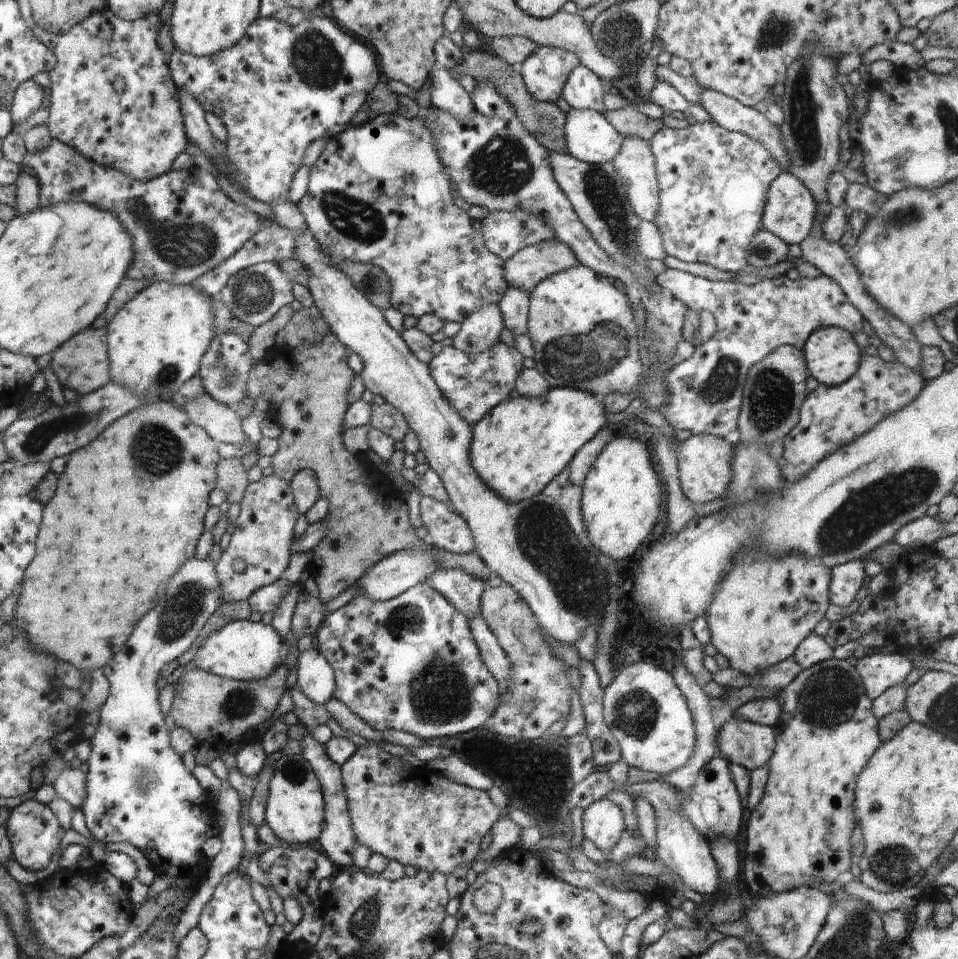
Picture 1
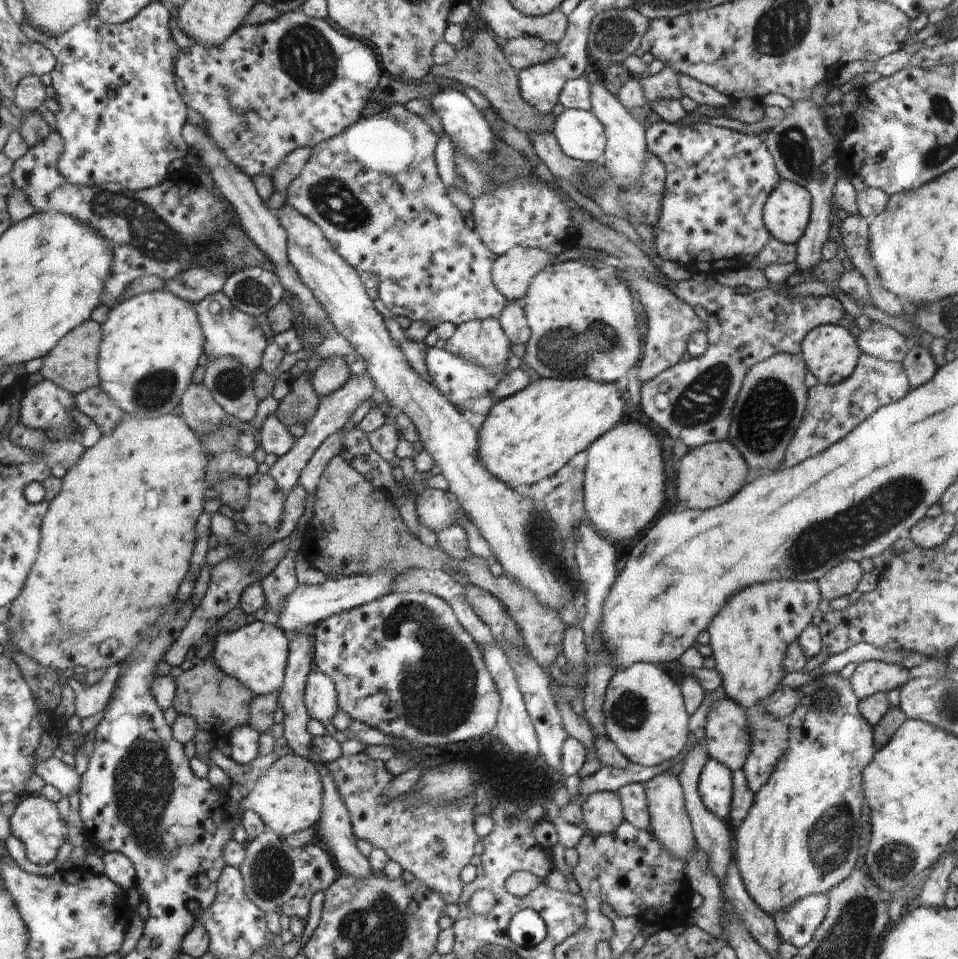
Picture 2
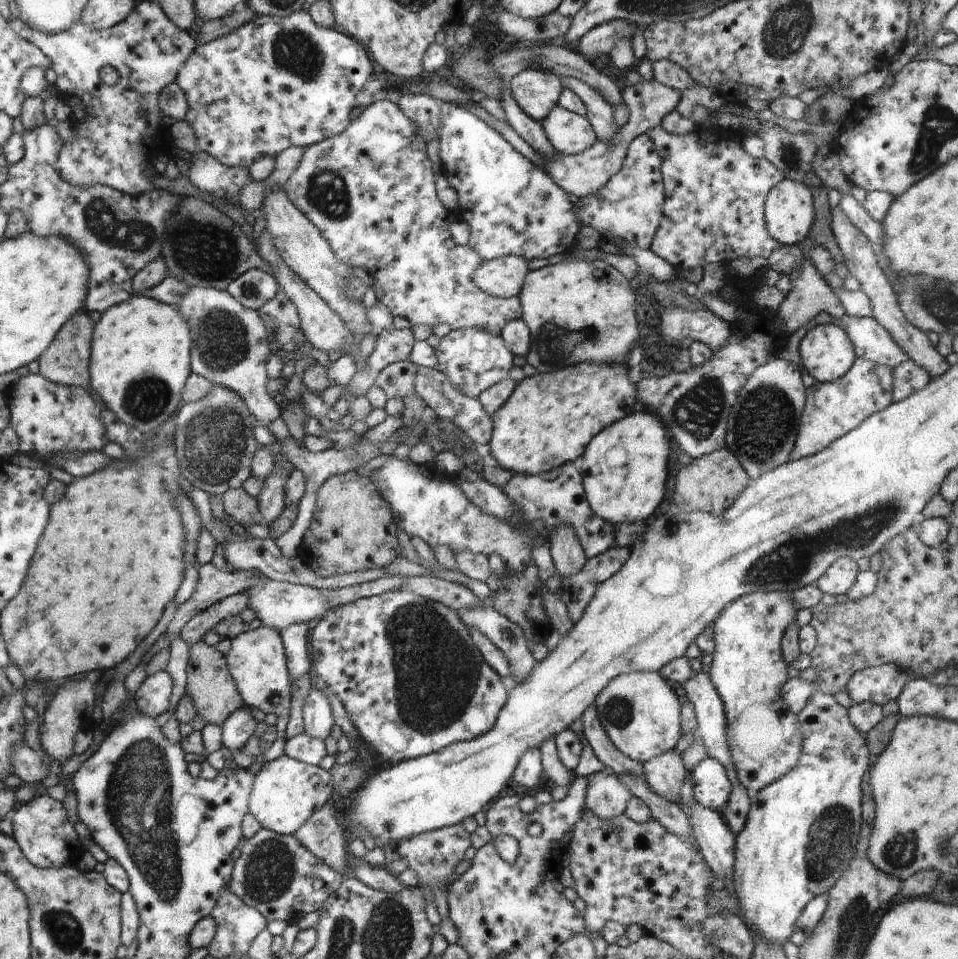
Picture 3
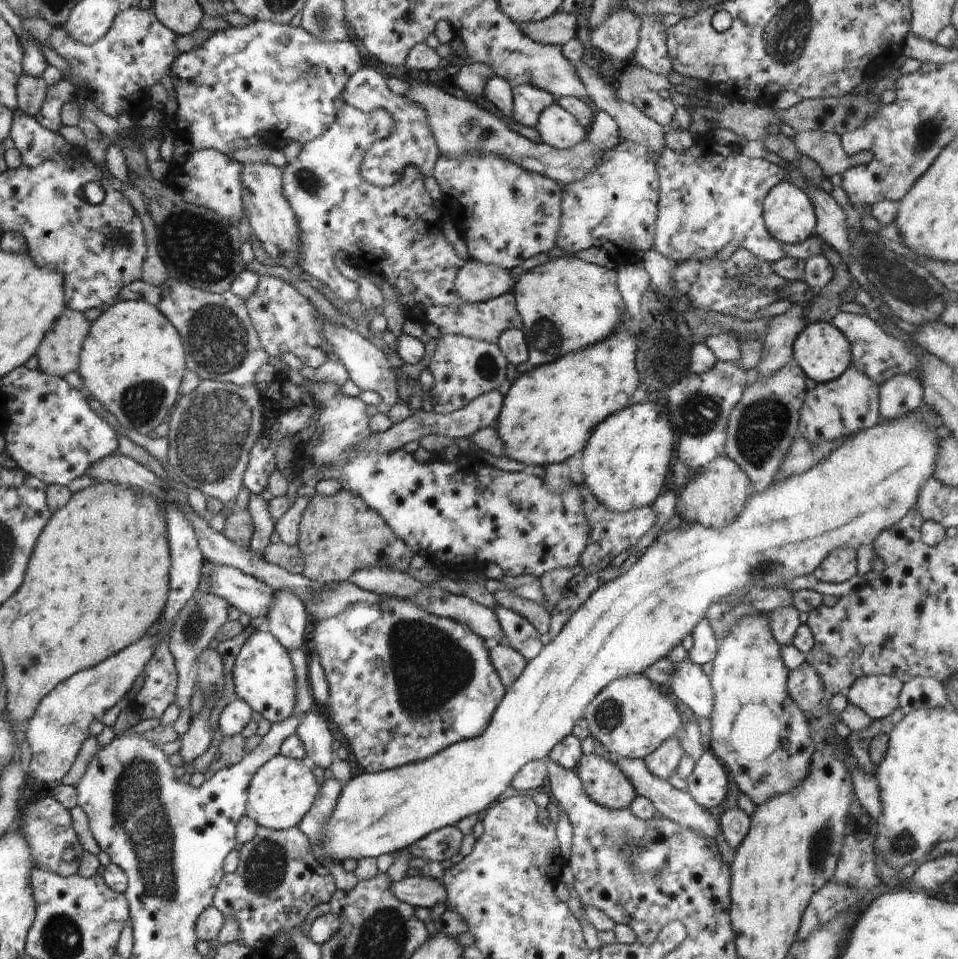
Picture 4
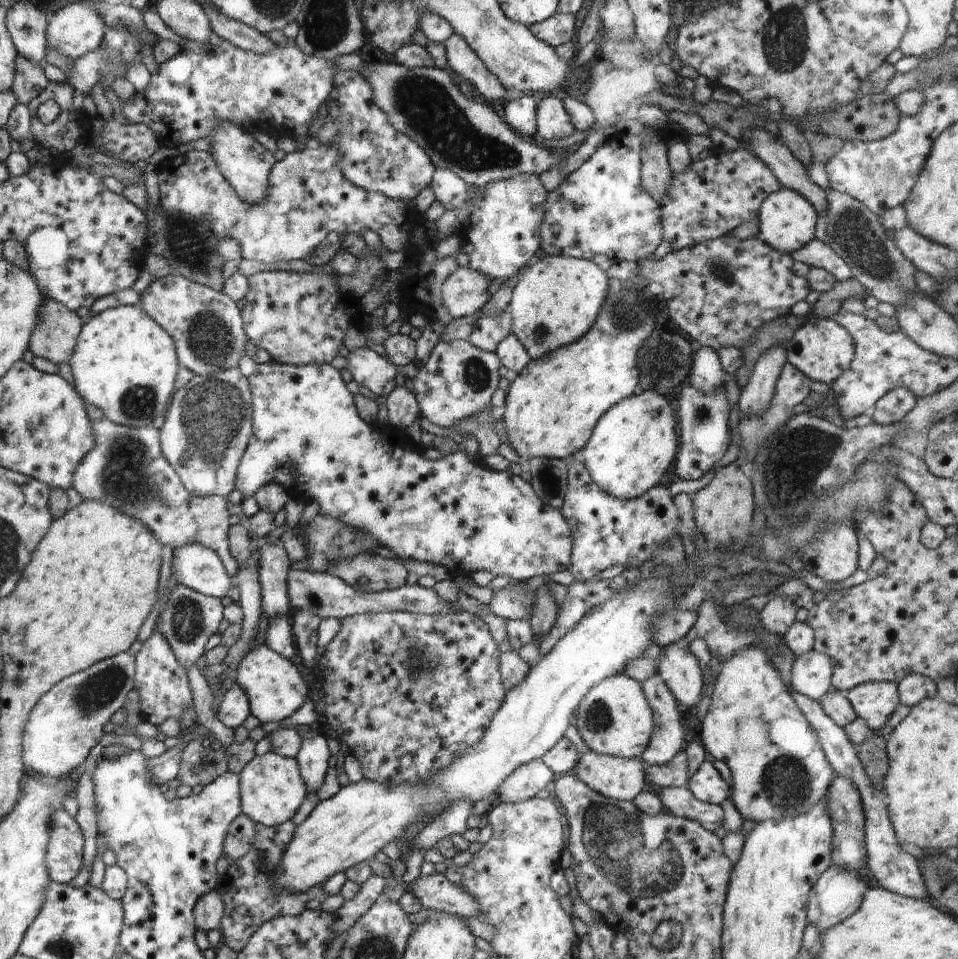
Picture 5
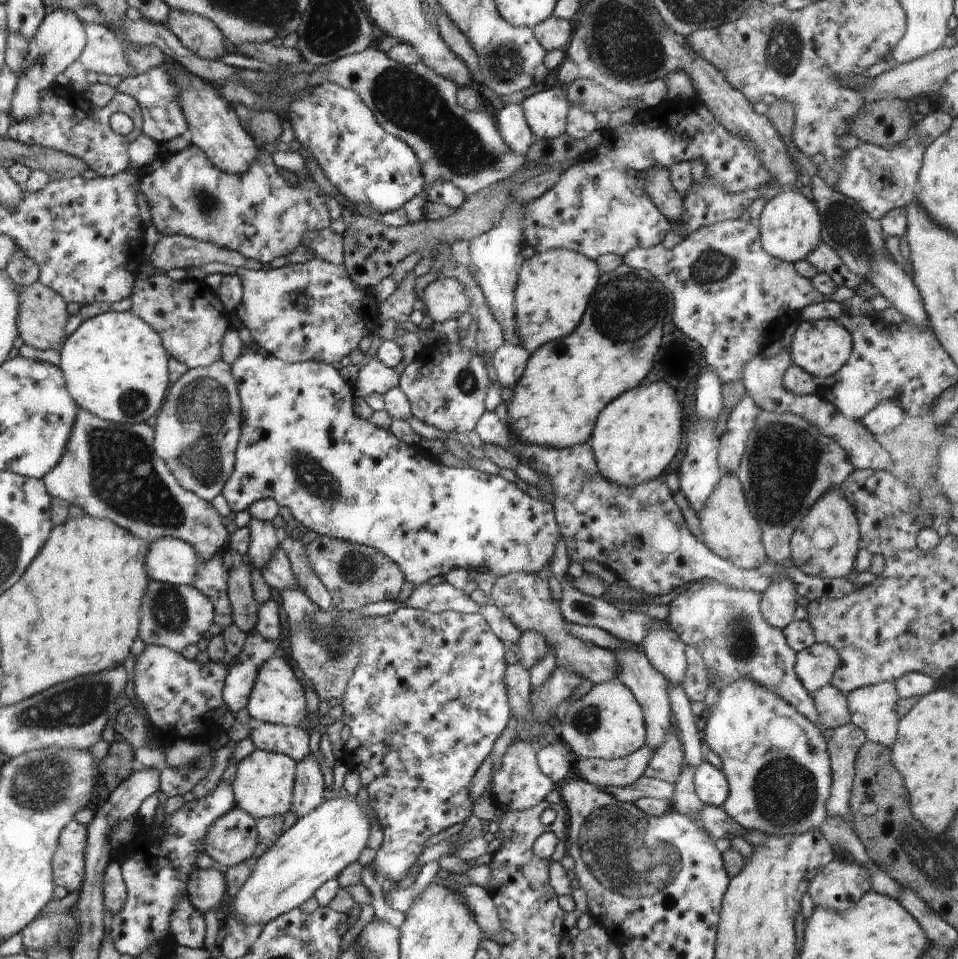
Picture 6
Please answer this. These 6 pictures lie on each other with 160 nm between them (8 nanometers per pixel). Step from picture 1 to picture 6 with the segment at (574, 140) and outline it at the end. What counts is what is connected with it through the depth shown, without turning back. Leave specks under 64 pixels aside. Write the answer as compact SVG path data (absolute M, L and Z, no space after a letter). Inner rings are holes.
M563 88L540 90L520 106L535 138L551 140L566 134L569 101Z

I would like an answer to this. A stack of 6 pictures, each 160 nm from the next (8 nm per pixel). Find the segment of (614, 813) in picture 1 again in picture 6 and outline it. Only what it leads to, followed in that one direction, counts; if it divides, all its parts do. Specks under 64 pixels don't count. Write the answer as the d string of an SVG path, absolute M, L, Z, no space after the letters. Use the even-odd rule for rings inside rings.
M644 744L636 752L620 759L605 760L600 758L580 758L575 760L578 772L584 781L598 788L628 788L638 778L645 775L646 768L652 759L653 752Z

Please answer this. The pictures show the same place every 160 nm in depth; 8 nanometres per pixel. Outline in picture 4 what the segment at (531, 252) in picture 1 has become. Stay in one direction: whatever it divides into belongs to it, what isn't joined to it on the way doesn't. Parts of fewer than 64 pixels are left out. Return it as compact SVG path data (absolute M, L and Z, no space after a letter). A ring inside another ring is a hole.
M469 258L458 272L454 288L465 302L487 302L512 291L515 281L510 269Z

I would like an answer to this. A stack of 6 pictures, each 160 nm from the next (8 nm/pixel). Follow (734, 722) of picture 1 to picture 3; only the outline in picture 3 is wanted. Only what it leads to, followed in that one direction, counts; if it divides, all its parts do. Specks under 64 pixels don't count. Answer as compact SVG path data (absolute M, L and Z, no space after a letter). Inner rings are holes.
M702 671L696 672L692 678L686 680L686 683L684 683L684 690L686 691L686 700L691 703L695 711L695 718L697 721L695 738L702 739L707 749L708 757L718 760L718 762L724 766L732 787L740 786L740 779L738 779L738 775L736 774L731 753L726 743L726 716L724 713L724 706L719 693L710 681L709 674Z

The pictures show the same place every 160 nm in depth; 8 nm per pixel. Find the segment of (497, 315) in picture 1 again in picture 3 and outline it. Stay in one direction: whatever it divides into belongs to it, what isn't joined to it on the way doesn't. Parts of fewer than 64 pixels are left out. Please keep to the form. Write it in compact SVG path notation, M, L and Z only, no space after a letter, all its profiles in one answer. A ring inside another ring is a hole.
M455 329L446 334L435 350L438 360L435 369L446 375L455 391L470 399L509 378L514 355L506 348L502 338L486 329Z

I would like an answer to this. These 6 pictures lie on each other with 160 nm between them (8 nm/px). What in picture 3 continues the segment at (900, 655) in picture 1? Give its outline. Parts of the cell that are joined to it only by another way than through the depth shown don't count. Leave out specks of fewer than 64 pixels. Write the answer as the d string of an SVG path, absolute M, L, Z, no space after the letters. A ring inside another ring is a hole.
M896 664L869 667L857 671L848 682L846 692L856 703L870 703L882 707L890 700L897 701L910 676Z

